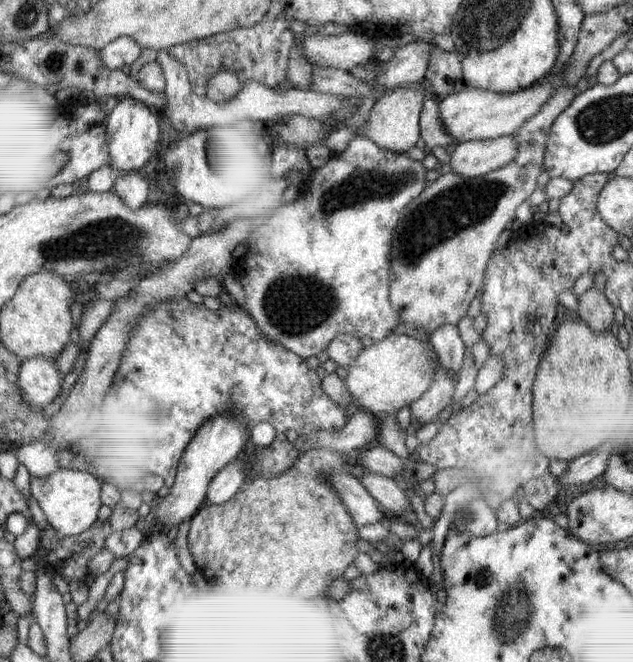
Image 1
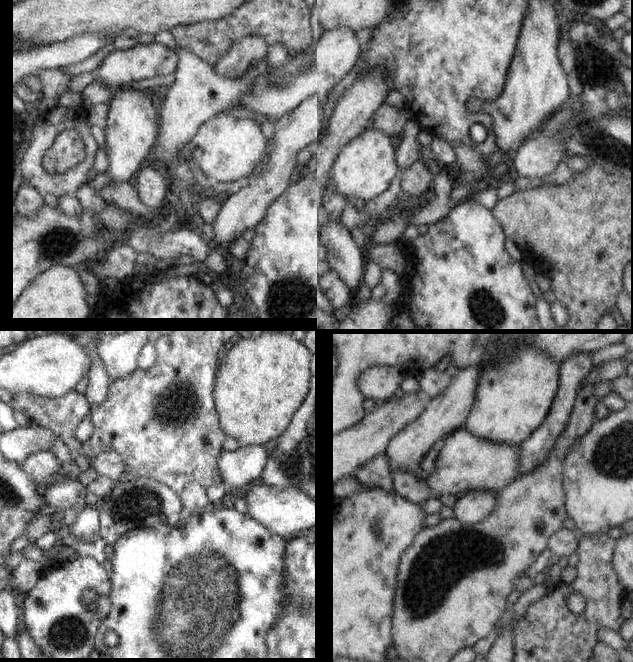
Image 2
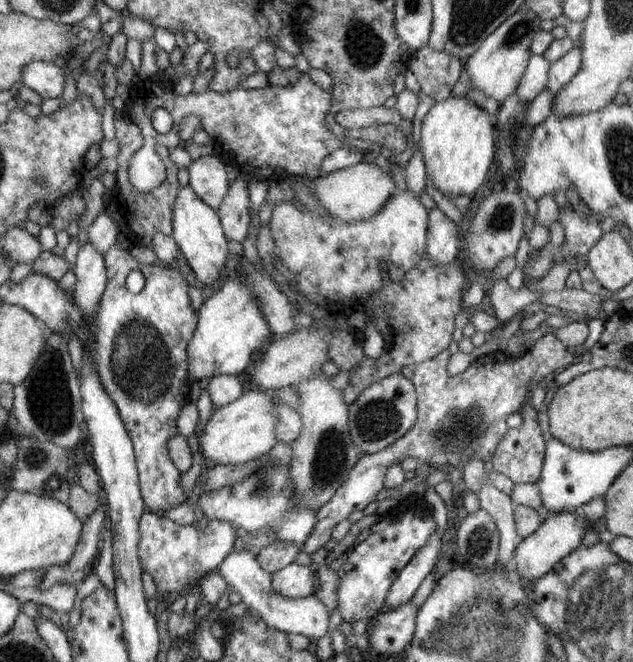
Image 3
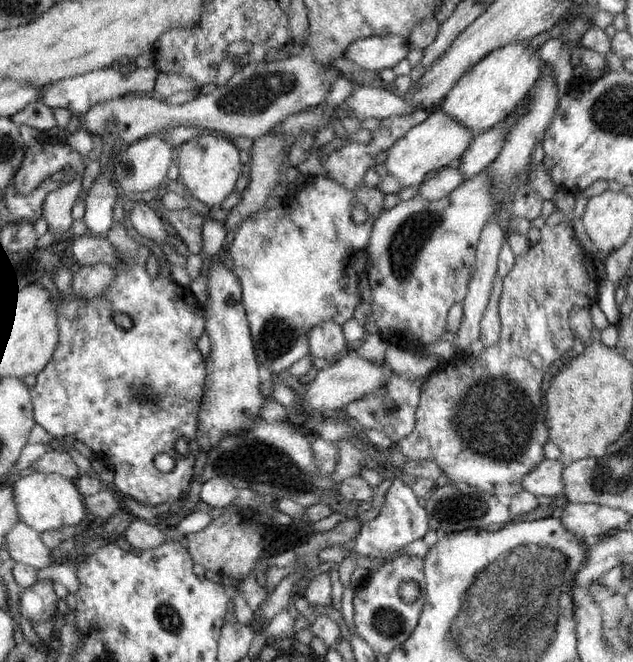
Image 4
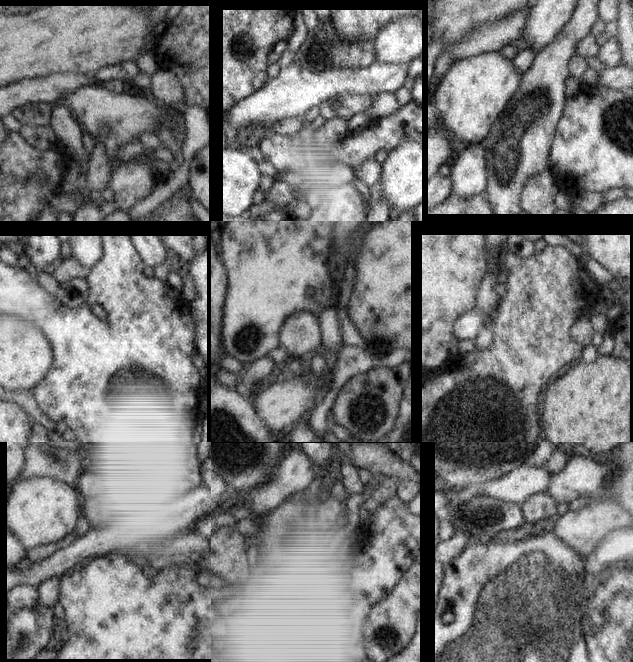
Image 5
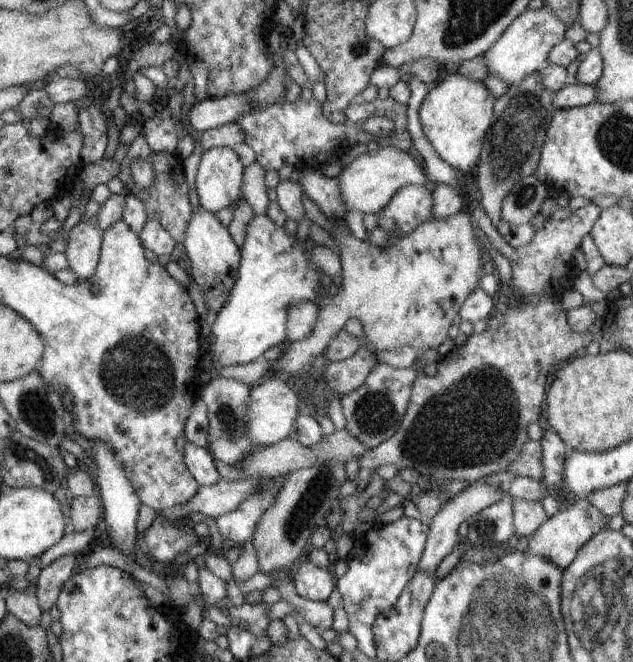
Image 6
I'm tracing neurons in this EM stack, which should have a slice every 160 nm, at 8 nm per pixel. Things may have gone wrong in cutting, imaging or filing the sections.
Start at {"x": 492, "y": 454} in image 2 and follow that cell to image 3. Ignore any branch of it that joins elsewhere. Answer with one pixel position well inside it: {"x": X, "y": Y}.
{"x": 355, "y": 193}

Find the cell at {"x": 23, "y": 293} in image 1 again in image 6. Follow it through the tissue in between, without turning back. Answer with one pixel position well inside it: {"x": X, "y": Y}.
{"x": 4, "y": 344}

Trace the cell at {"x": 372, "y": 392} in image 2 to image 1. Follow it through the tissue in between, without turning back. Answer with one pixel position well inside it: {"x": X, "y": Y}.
{"x": 344, "y": 52}

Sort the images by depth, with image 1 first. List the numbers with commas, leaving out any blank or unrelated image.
1, 2, 4, 5, 6, 3

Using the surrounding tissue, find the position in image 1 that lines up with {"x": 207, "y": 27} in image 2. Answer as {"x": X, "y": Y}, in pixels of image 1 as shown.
{"x": 191, "y": 50}

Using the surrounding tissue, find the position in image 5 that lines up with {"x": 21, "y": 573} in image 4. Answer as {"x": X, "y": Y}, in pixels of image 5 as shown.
{"x": 15, "y": 588}

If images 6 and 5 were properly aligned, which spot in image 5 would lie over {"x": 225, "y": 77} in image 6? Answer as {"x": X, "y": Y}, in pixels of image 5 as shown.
{"x": 236, "y": 86}

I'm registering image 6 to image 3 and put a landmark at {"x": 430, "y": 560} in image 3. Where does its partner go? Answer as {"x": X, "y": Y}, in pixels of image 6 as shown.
{"x": 436, "y": 563}

